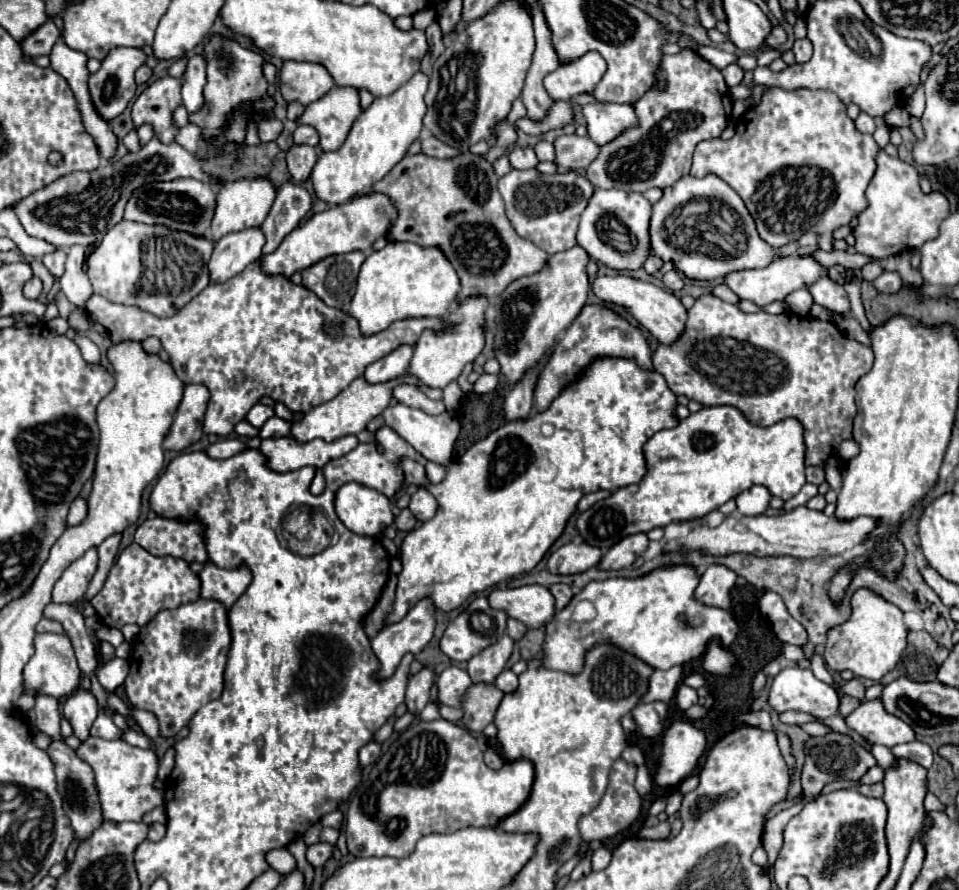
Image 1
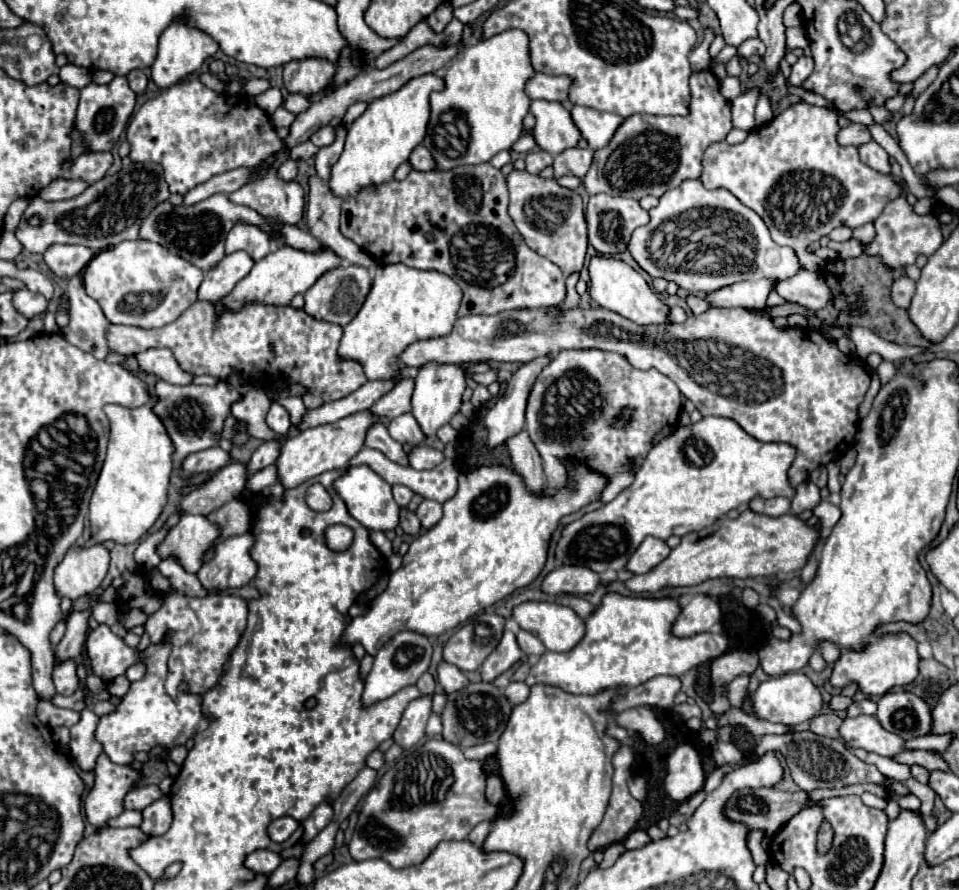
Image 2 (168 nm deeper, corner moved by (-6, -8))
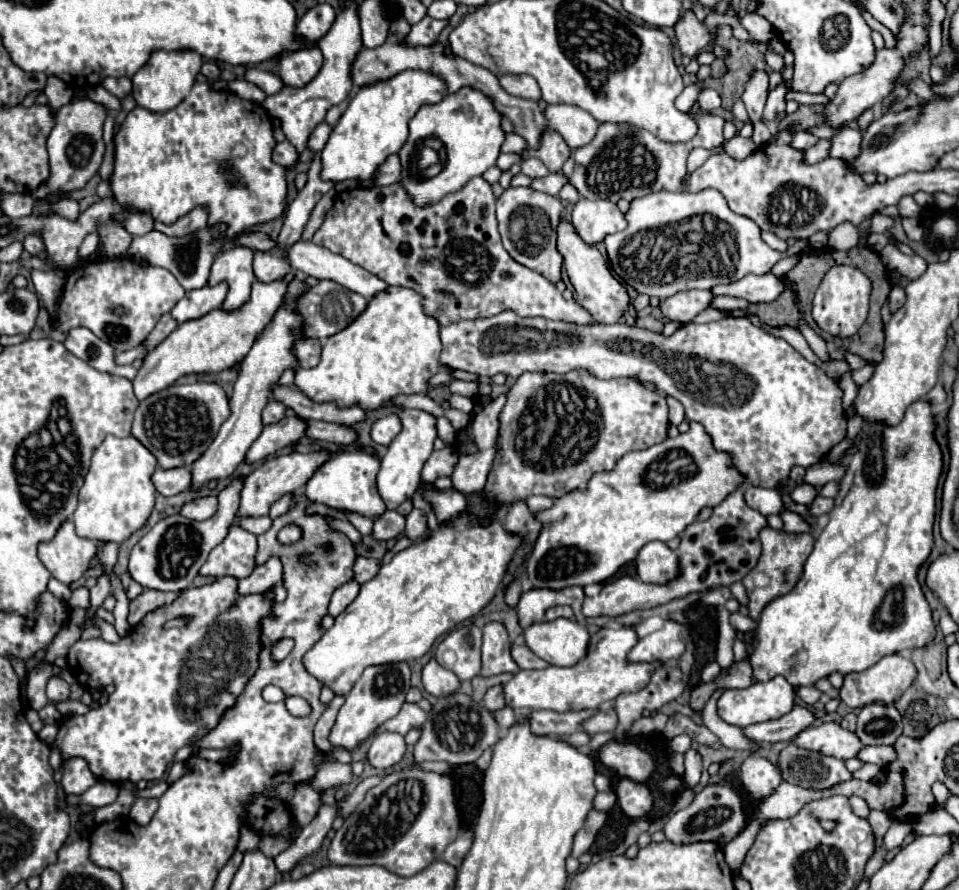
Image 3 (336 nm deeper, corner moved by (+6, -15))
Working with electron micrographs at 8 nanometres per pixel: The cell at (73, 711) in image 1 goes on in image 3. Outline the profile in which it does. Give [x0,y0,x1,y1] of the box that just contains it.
[61,759,97,793]

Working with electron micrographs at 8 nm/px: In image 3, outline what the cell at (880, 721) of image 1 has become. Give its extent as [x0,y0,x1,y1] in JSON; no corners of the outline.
[793,723,863,761]

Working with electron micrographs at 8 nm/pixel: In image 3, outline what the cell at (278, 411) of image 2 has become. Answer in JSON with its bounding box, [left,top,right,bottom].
[263,399,287,425]

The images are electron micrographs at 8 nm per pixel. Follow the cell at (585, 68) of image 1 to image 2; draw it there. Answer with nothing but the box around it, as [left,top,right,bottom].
[527,74,573,102]

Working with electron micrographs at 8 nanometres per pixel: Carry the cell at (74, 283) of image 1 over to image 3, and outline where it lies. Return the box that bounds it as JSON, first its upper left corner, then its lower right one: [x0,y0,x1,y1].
[63,327,137,381]

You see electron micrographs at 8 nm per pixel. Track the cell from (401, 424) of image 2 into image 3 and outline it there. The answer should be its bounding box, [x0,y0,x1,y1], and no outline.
[371,413,401,445]

